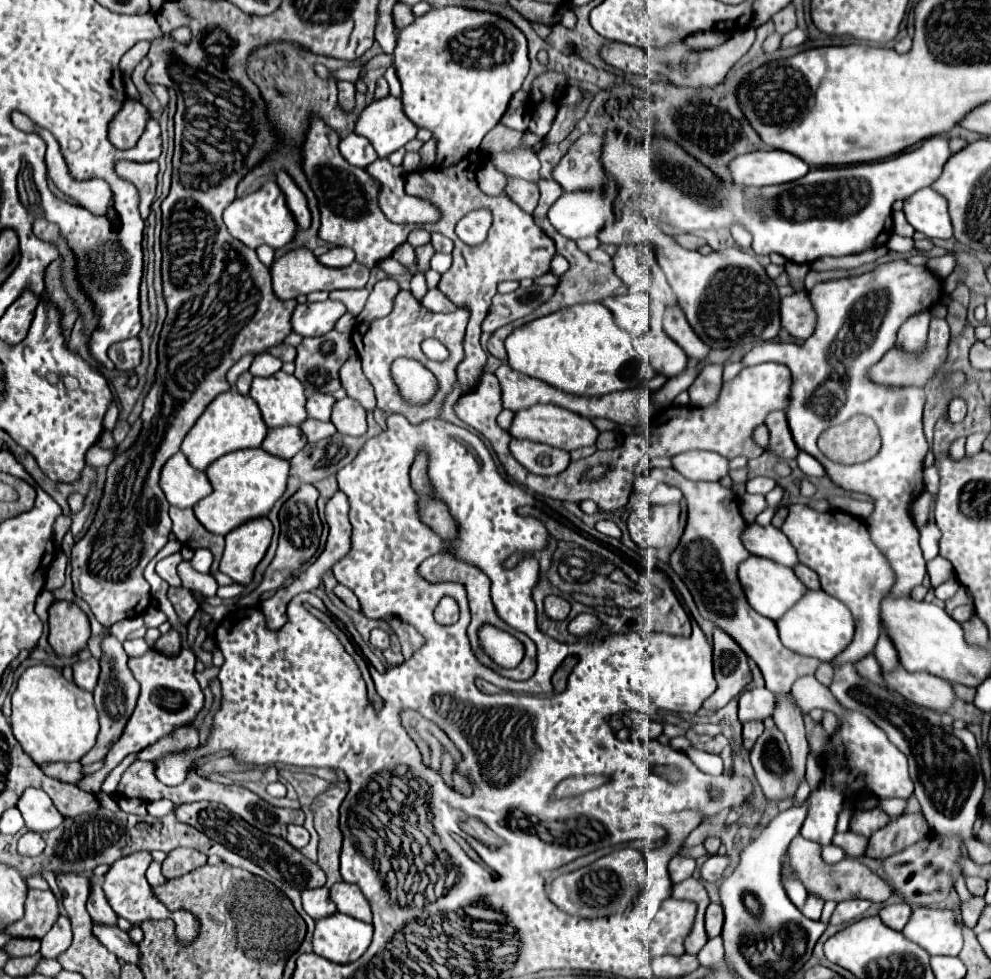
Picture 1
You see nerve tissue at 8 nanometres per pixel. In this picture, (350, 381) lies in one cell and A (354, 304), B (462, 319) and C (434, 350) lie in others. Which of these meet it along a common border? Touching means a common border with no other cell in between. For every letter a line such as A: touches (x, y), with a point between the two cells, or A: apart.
A: apart
B: touches (367, 379)
C: apart

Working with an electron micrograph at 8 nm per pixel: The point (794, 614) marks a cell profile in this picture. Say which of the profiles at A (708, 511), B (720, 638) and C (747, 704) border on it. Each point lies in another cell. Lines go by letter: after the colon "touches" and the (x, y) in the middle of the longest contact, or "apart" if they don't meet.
A: touches (791, 649)
B: apart
C: apart

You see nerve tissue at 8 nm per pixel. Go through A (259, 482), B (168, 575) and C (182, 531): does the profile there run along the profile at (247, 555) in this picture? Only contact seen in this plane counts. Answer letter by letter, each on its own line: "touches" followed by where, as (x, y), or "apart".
A: touches (244, 523)
B: apart
C: touches (221, 553)

